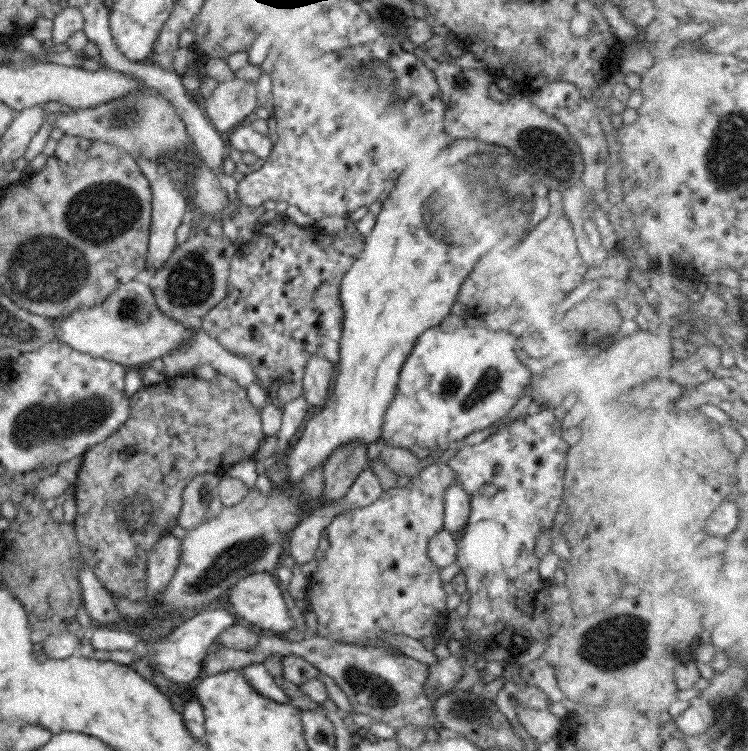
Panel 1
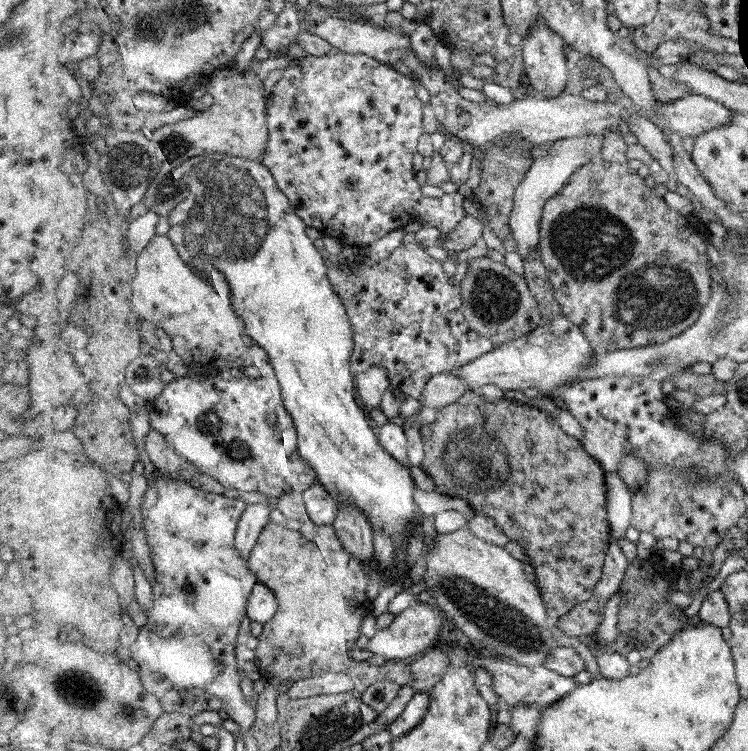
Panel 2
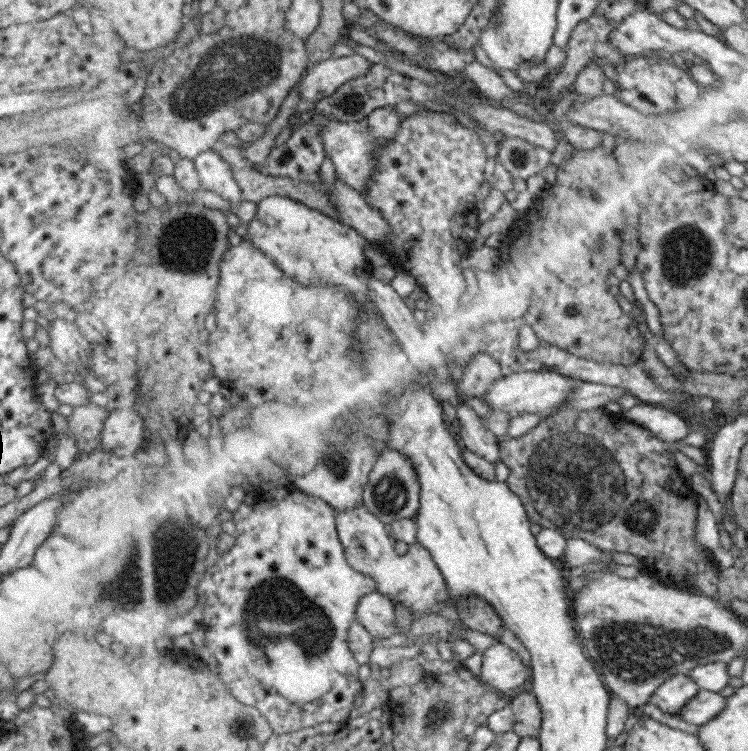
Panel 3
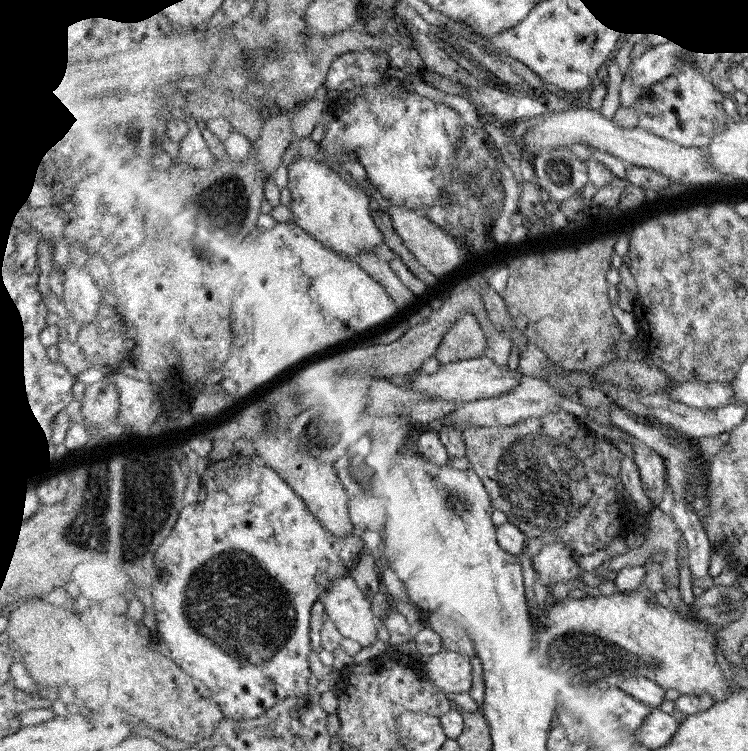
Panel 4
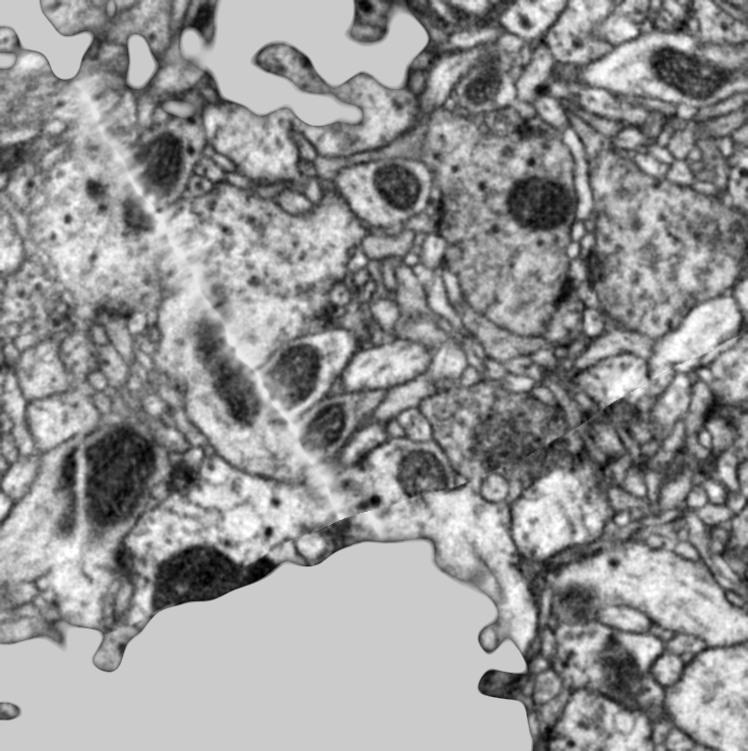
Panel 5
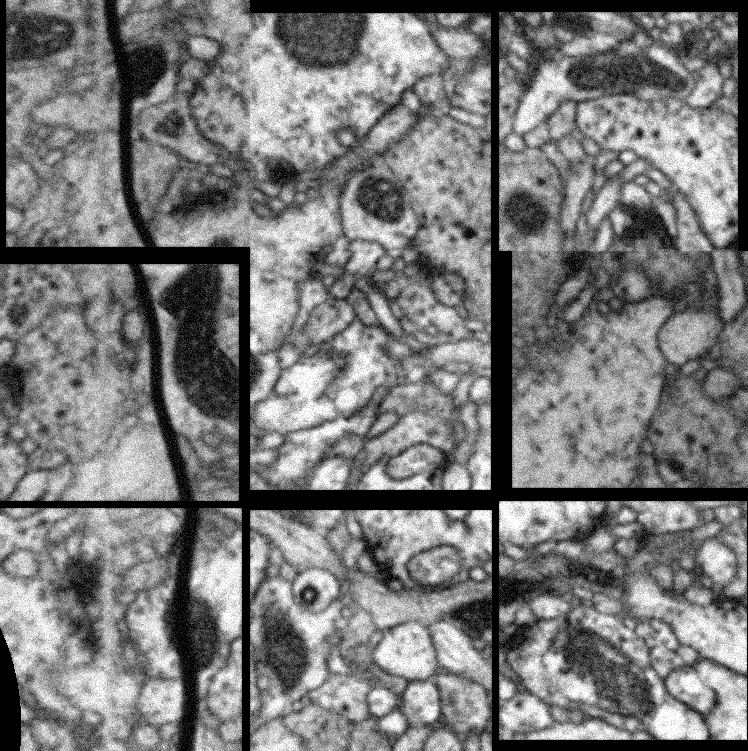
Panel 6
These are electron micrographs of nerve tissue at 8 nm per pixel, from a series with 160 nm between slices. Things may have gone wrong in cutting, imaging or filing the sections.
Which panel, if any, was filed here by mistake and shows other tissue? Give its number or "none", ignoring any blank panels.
none

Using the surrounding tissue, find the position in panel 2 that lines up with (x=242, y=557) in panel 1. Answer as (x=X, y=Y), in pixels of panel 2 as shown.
(x=443, y=582)

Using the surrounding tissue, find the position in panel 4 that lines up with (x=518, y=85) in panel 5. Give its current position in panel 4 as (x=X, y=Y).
(x=596, y=159)

